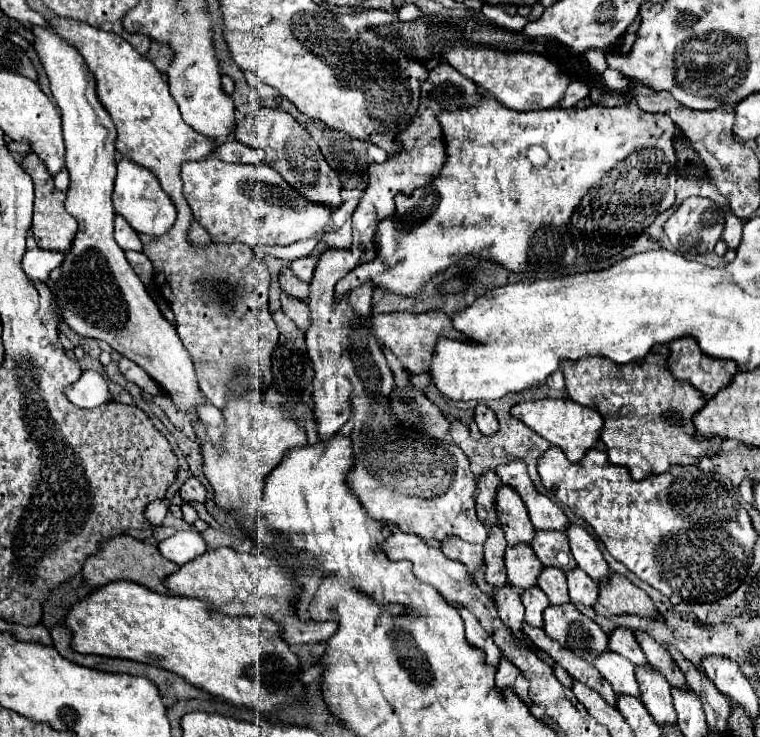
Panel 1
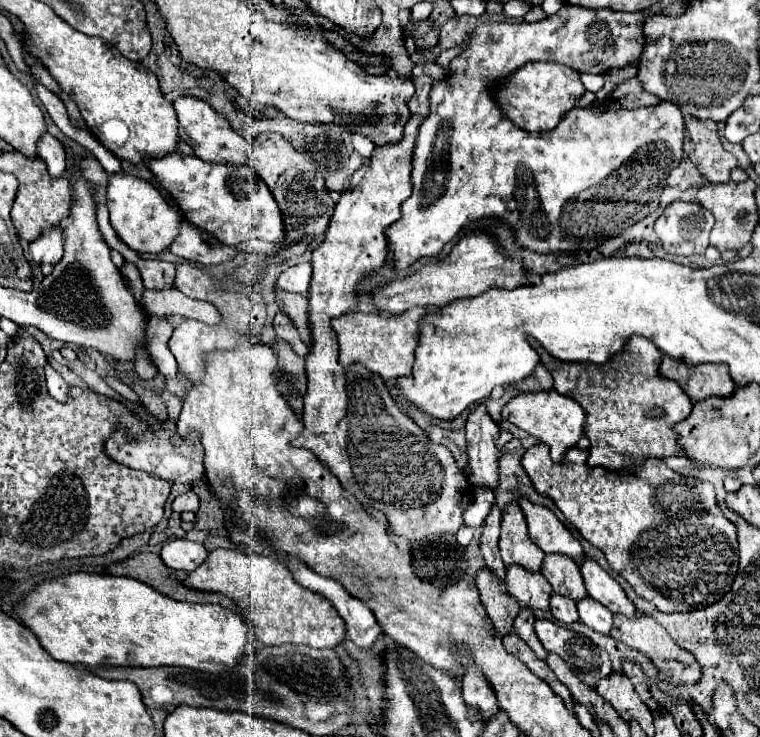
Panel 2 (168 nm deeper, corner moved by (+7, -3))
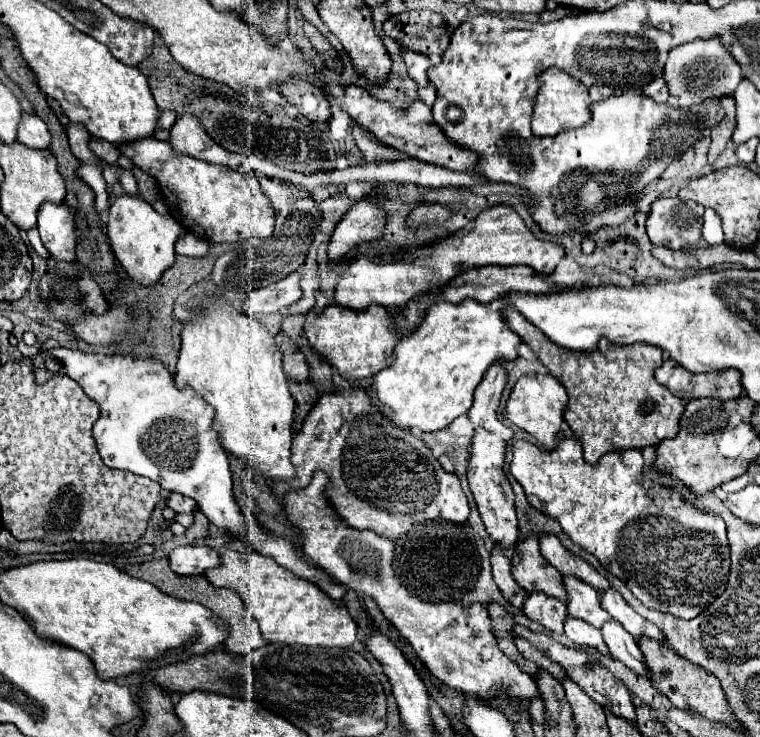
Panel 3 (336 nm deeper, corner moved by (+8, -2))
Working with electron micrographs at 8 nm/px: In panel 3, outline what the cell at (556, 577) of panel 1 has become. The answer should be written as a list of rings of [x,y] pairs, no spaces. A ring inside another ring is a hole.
[[[567,618],[567,622],[565,622],[565,634],[577,646],[591,646],[591,648],[599,650],[603,656],[611,656],[605,640],[601,636],[601,632],[597,628],[593,628],[591,624],[583,622],[583,620]]]

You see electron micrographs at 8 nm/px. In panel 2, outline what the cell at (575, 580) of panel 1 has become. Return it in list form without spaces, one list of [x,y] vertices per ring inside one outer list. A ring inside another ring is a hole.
[[[584,597],[584,601],[576,601],[578,613],[580,613],[580,621],[588,627],[592,627],[594,631],[608,635],[612,629],[612,613],[608,609],[604,609],[604,605],[600,605],[598,601],[592,601],[592,597]]]

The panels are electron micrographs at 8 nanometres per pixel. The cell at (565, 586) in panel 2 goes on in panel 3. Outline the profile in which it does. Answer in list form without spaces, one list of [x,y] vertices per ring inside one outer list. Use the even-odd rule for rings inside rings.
[[[563,576],[563,584],[569,592],[569,616],[581,618],[595,628],[601,628],[605,622],[611,620],[611,616],[601,608],[599,594],[591,586],[581,584],[581,580],[575,580],[573,576]]]

